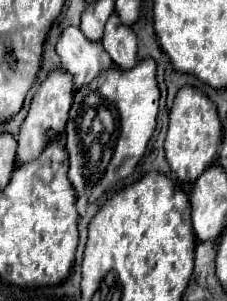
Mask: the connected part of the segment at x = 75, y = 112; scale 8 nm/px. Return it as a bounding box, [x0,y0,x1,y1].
[65,59,159,203]

